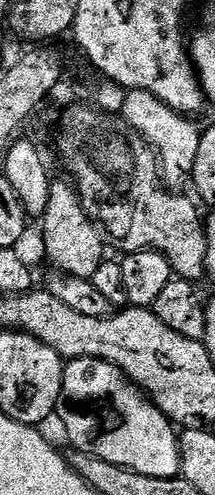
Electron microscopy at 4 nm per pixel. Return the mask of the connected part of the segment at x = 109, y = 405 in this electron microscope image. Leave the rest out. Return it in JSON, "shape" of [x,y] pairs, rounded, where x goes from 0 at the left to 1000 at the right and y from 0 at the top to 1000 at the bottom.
{"shape":[[[340,723],[326,725],[293,741],[293,798],[279,804],[265,844],[279,844],[293,865],[312,877],[316,889],[330,893],[326,903],[344,909],[386,911],[400,917],[456,921],[470,929],[493,929],[516,937],[563,937],[567,943],[591,943],[605,949],[656,954],[674,962],[749,962],[753,966],[823,966],[837,964],[833,954],[833,877],[819,863],[795,851],[772,844],[721,814],[647,786],[628,774],[605,772],[526,735],[507,735],[488,727],[451,727],[447,723]]]}

